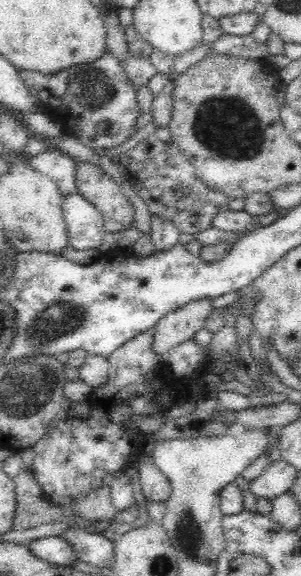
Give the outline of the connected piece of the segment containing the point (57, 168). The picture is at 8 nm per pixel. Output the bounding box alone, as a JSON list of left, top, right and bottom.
[25,147,78,197]

